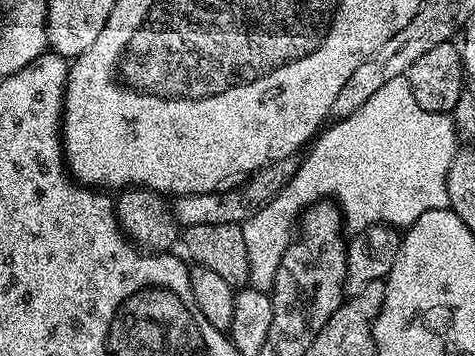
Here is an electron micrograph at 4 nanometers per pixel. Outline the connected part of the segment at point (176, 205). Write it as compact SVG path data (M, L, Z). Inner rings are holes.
M295 157L283 158L251 175L247 181L234 189L218 190L214 193L196 193L179 195L172 204L173 214L181 227L187 228L194 224L236 224L241 225L261 211L289 183L297 172L299 163Z

